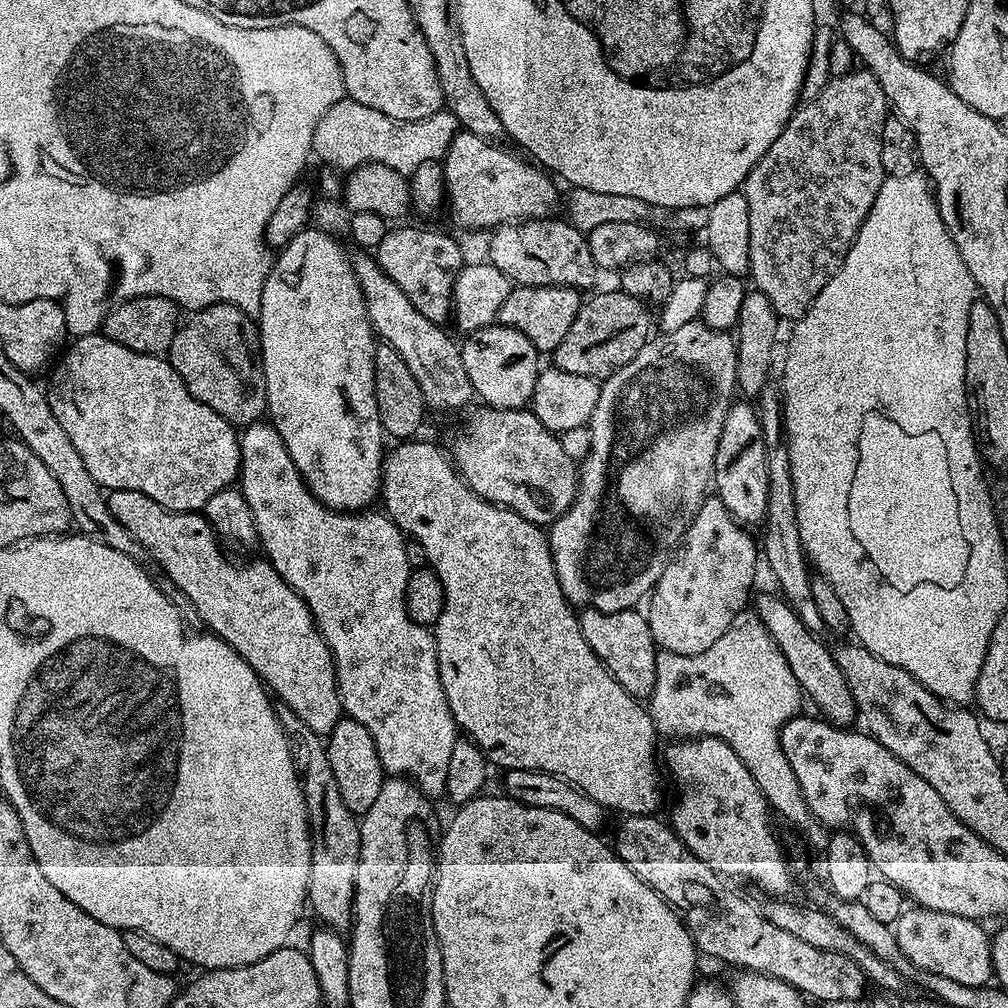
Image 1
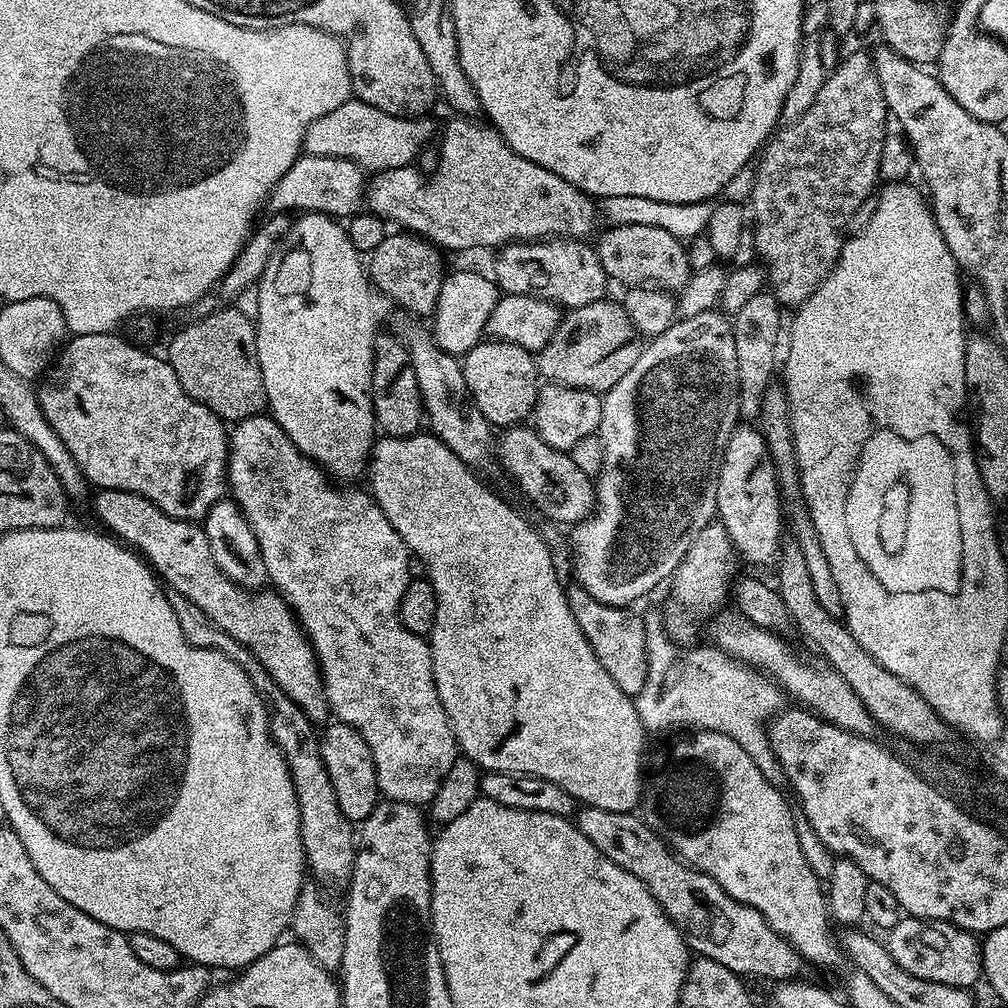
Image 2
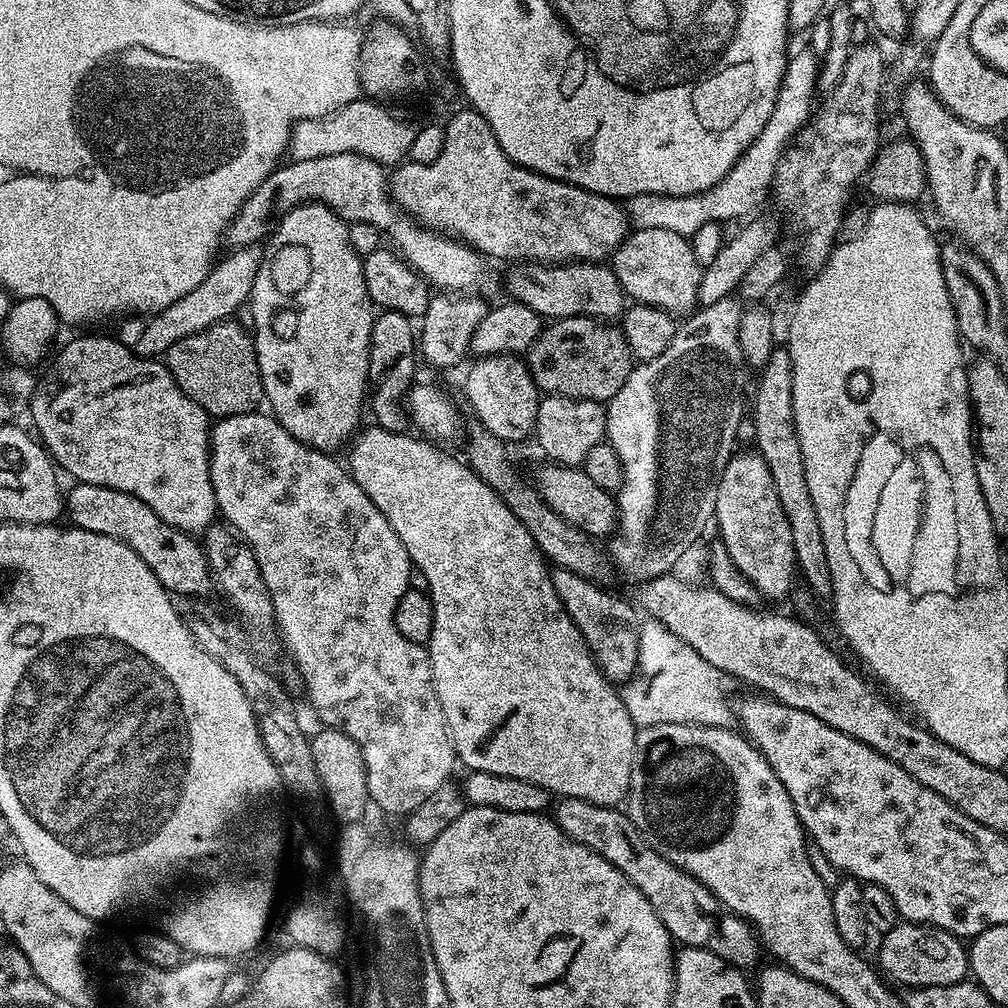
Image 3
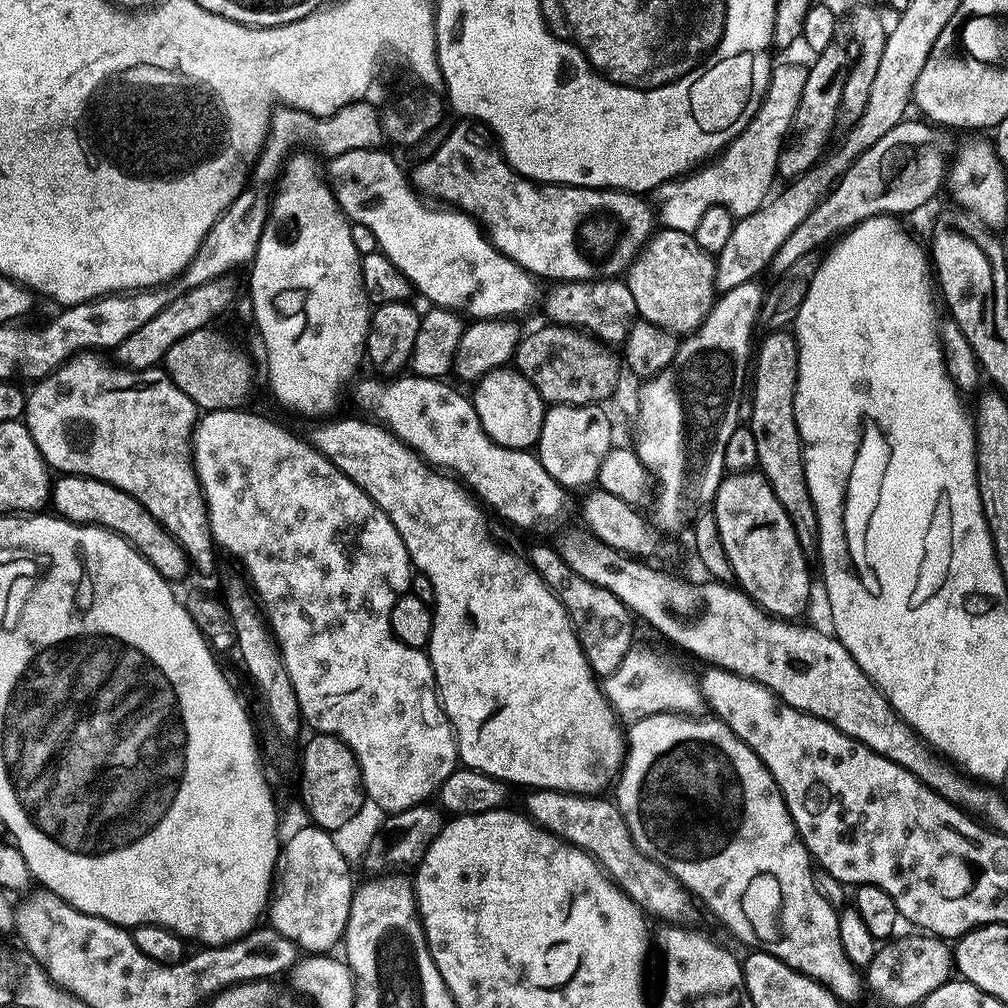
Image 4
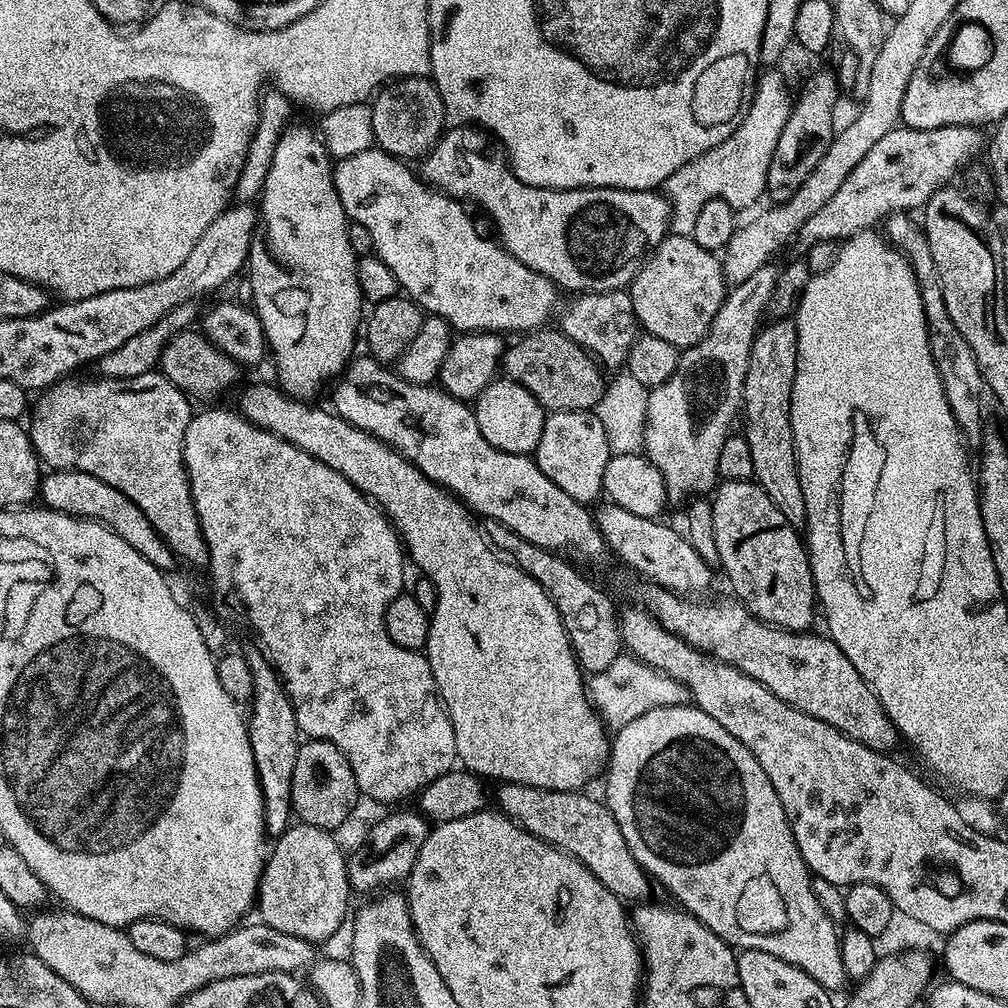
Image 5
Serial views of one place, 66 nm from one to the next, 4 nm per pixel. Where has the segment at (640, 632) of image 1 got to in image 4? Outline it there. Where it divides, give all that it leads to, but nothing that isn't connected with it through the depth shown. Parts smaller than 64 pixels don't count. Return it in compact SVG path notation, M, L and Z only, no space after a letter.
M551 543L536 544L532 549L527 549L526 555L532 561L534 570L538 570L538 574L550 586L558 602L562 602L593 672L600 678L607 678L610 674L614 674L622 658L626 658L626 654L634 646L632 613L623 602L614 598L614 594L610 594L610 590L602 586L594 586L594 582L586 582L586 578L574 574L574 570L570 570L570 566L562 562L562 558Z

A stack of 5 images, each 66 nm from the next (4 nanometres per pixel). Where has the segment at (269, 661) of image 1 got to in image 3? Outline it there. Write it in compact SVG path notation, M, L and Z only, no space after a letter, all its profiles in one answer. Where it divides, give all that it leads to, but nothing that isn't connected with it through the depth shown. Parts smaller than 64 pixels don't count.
M79 482L71 486L73 488L69 492L67 489L66 492L66 516L72 519L69 521L77 528L109 536L130 546L130 550L134 550L134 554L138 554L138 558L142 558L142 562L150 566L158 582L162 582L169 594L175 594L177 597L200 596L208 587L213 587L214 581L208 571L208 559L204 557L201 541L195 535L162 522L162 518L158 518L158 514L154 514L154 510L150 510L146 502L134 498L134 494L126 494L110 486Z

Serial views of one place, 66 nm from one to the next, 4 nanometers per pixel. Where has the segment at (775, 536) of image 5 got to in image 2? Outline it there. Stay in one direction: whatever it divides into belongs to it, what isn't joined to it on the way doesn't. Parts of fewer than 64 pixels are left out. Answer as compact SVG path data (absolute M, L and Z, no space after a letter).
M751 423L737 424L730 434L730 442L726 442L716 483L716 516L726 534L730 534L730 542L743 563L745 560L748 564L775 565L780 555L780 542L786 532L780 483L774 462L768 459L764 436L759 427Z

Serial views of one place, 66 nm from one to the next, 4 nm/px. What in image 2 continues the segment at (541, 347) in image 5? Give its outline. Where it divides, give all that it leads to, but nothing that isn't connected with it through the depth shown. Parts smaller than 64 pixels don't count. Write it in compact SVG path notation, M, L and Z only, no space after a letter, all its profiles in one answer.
M605 298L581 308L565 311L558 330L554 332L554 338L550 338L550 342L546 342L544 349L536 356L536 367L539 375L549 384L562 384L603 394L630 371L634 362L638 362L641 347L641 337L634 322L630 322L630 314L624 309L623 303L616 301L615 304L611 298Z

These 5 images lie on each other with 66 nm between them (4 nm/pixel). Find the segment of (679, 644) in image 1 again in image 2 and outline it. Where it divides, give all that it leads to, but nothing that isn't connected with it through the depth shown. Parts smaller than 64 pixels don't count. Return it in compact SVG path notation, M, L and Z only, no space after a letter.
M713 522L702 529L690 550L682 558L670 581L672 596L676 599L676 609L664 612L664 630L677 644L691 645L700 632L700 623L711 621L729 603L730 593L737 579L736 564L738 557L736 547L730 542L723 524Z

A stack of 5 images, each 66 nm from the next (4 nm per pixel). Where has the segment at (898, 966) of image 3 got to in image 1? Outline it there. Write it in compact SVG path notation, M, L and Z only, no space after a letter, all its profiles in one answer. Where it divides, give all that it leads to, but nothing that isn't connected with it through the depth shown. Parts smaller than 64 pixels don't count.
M919 906L905 907L894 925L898 946L913 969L938 974L953 982L962 982L962 986L975 988L984 988L994 976L990 932L984 928L987 927L981 921Z

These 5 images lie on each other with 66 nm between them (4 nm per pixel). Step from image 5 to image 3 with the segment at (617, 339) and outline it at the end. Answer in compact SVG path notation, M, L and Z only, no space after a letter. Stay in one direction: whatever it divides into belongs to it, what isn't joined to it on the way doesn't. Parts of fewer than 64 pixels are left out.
M520 262L508 272L508 292L513 301L530 306L541 318L593 316L612 322L623 313L626 297L611 267L600 262L565 262L541 264Z

